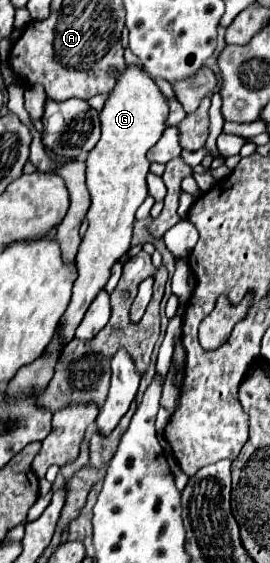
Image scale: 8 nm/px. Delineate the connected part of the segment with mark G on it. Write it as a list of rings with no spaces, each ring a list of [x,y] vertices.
[[[127,65],[123,71],[113,69],[113,75],[115,75],[115,87],[109,93],[103,111],[99,113],[99,117],[101,117],[101,139],[87,157],[87,189],[91,193],[91,207],[87,211],[89,229],[87,229],[87,233],[81,241],[79,253],[77,253],[77,273],[79,275],[77,275],[77,281],[73,285],[73,297],[71,297],[71,303],[69,303],[67,311],[61,317],[59,335],[61,335],[63,345],[67,341],[71,341],[71,337],[75,335],[75,329],[81,323],[85,311],[91,305],[91,301],[101,291],[101,287],[105,287],[111,265],[121,255],[125,255],[131,247],[135,211],[147,199],[147,181],[145,181],[145,177],[147,177],[149,165],[151,165],[149,159],[147,159],[147,151],[161,139],[161,135],[167,127],[167,115],[169,115],[167,99],[161,93],[161,89],[157,87],[157,83],[147,75],[147,71],[143,71],[139,65]]]

